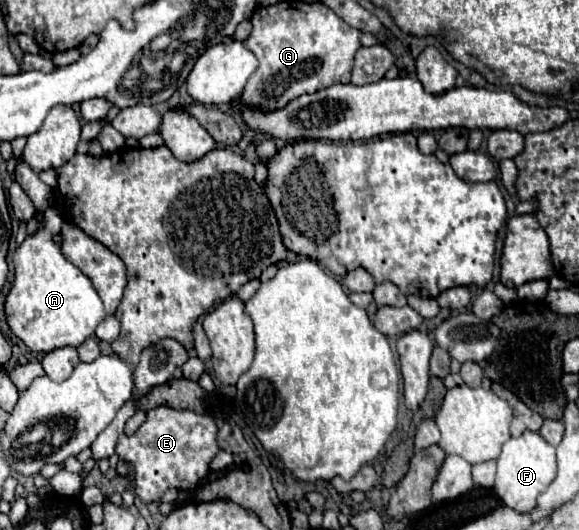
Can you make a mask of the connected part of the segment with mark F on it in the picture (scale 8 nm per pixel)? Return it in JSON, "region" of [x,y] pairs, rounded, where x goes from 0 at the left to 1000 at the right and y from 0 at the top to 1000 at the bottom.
{"region":[[[907,811],[896,826],[879,826],[869,838],[869,853],[858,864],[858,902],[851,921],[872,955],[900,970],[910,970],[914,962],[921,962],[927,936],[941,928],[945,917],[955,909],[959,894],[962,894],[959,842],[941,834],[931,815]]]}

